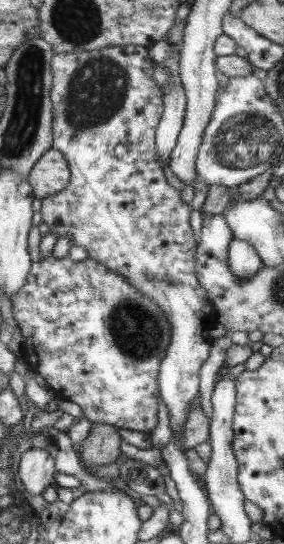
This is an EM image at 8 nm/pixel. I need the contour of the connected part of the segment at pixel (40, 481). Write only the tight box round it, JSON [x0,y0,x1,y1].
[18,447,56,494]

